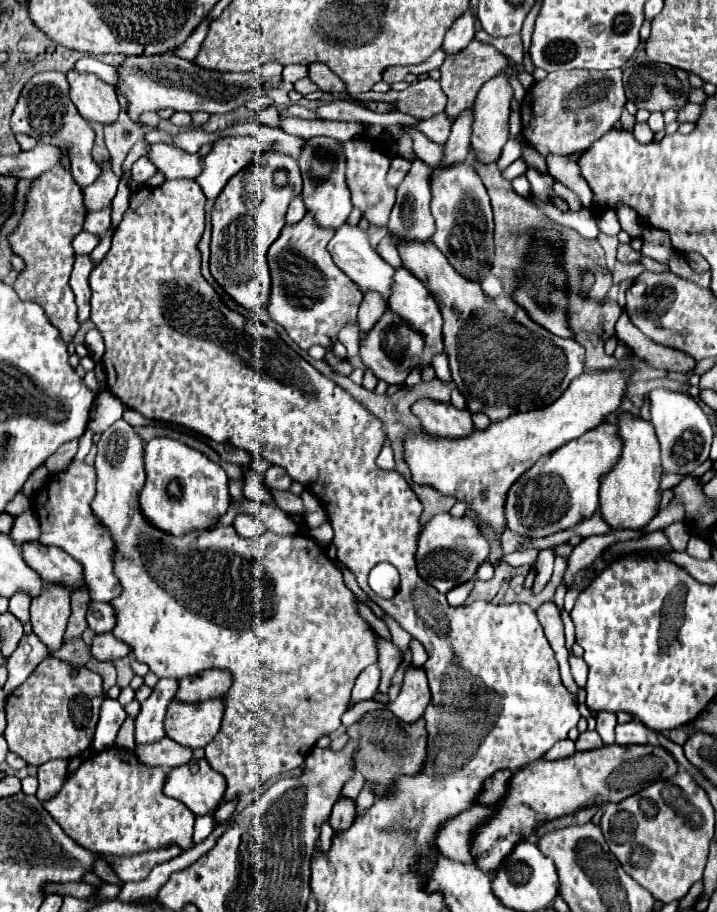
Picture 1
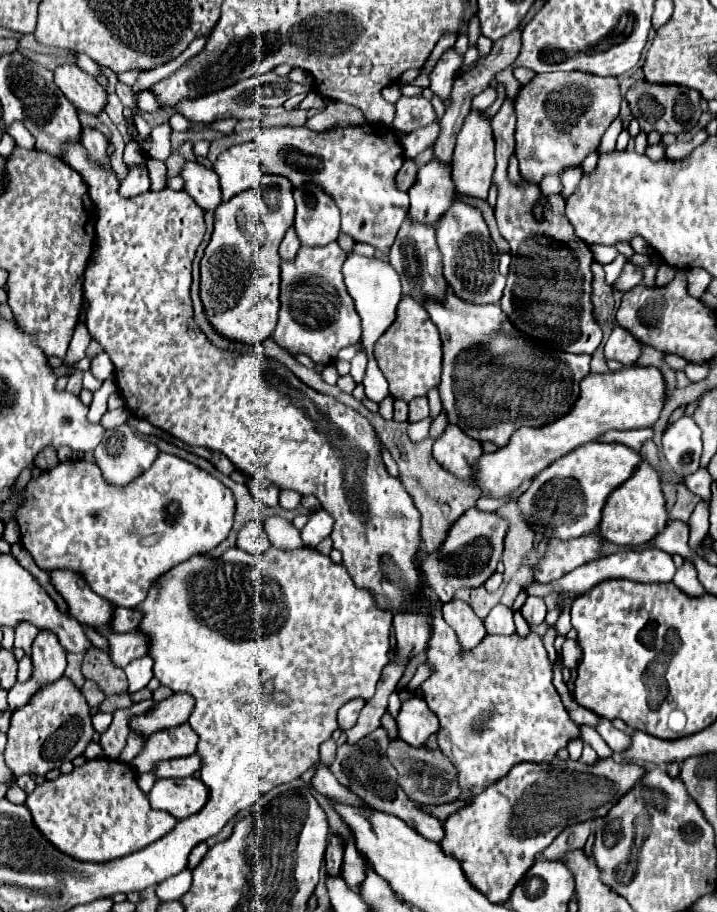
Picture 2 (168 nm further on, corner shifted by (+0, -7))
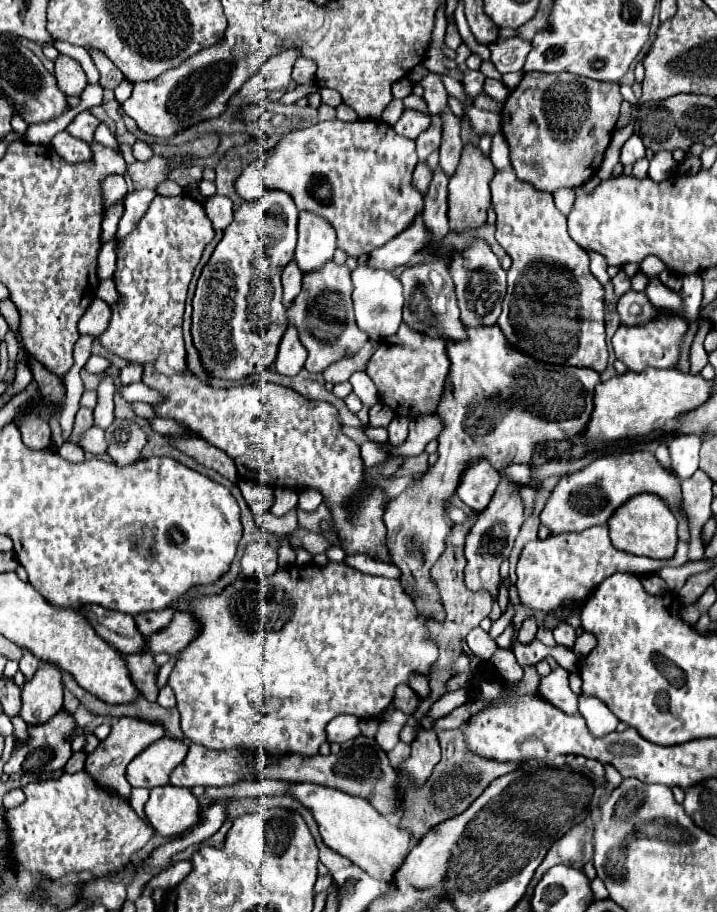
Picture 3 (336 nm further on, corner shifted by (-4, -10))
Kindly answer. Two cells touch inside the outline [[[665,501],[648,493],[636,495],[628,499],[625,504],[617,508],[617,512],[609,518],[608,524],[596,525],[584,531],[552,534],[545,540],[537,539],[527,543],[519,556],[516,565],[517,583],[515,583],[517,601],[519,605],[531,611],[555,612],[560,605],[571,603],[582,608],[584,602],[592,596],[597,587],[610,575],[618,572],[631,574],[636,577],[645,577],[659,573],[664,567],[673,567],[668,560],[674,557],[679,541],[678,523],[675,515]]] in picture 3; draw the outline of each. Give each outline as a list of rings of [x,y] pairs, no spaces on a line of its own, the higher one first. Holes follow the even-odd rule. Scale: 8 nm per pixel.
[[[648,493],[636,495],[617,508],[617,512],[608,521],[611,544],[616,549],[632,553],[635,556],[668,560],[674,557],[679,541],[678,523],[675,515],[665,501]]]
[[[608,524],[596,525],[584,531],[552,534],[543,541],[529,541],[518,559],[514,591],[517,601],[525,609],[544,612],[555,612],[560,605],[567,603],[582,608],[597,587],[618,572],[641,578],[657,574],[664,567],[673,567],[669,561],[655,561],[616,549],[609,538]]]

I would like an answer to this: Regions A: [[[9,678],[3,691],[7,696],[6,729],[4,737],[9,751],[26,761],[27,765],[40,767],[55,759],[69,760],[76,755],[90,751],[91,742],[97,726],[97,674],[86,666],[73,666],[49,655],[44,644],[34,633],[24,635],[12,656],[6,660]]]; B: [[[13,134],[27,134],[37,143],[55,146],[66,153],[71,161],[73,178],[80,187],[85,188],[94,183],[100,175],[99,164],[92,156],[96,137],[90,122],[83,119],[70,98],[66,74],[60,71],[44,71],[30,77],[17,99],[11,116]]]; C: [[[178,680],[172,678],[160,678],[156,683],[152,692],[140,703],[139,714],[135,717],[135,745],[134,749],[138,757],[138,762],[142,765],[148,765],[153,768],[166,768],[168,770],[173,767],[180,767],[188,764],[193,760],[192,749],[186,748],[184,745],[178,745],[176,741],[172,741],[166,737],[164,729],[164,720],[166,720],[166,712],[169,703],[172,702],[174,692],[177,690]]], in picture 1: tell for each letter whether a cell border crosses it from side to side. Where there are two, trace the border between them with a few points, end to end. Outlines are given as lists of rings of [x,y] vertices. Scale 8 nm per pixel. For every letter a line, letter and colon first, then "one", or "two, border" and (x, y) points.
A: two, border (48, 654), (32, 670), (27, 678), (7, 696)
B: one
C: two, border (165, 737), (163, 736), (152, 743), (139, 744), (137, 746)

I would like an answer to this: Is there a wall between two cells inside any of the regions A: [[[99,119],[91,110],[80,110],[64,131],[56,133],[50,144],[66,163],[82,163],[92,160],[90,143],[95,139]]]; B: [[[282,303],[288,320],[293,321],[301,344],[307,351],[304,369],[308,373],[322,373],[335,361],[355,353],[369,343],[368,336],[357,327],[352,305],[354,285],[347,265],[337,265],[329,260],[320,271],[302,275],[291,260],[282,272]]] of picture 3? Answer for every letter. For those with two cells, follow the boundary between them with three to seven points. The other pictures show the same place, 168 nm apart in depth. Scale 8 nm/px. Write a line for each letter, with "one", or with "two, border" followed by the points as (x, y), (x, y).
A: two, border (65, 130), (77, 137), (89, 144)
B: two, border (303, 275), (300, 291), (287, 310)

